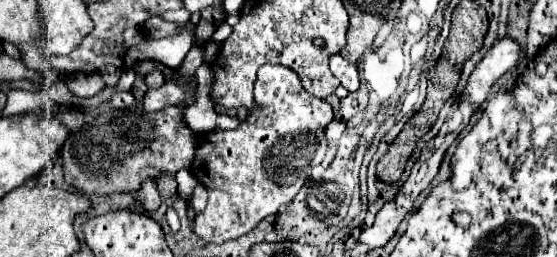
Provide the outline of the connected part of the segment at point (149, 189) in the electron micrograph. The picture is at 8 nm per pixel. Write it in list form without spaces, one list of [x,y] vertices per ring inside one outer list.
[[[145,183],[145,187],[141,187],[141,191],[135,193],[135,199],[141,201],[149,213],[155,213],[161,205],[161,197],[159,197],[155,183]]]

